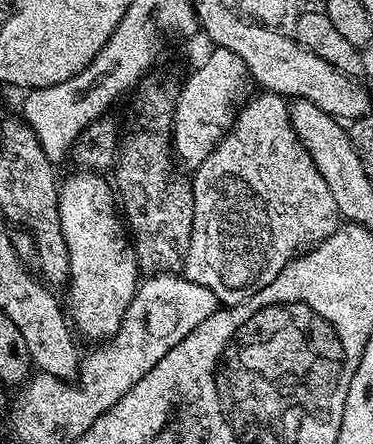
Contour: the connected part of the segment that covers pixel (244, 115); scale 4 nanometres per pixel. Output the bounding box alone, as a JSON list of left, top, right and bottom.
[182,91,342,307]

